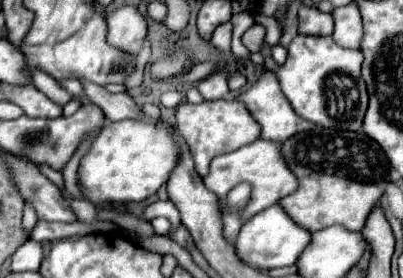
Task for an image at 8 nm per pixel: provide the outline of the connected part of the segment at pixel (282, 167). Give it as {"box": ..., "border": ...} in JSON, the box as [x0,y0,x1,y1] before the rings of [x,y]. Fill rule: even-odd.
{"box":[203,140,297,220],"border":[[[255,140],[231,154],[223,154],[223,156],[217,156],[213,158],[211,162],[211,172],[209,176],[203,178],[205,186],[209,190],[213,190],[219,198],[223,198],[235,184],[239,182],[249,182],[253,186],[253,192],[251,192],[251,200],[249,204],[243,208],[243,218],[249,220],[251,216],[255,216],[257,212],[277,204],[281,198],[285,198],[287,194],[293,194],[297,190],[297,178],[295,174],[291,174],[281,150],[279,150],[279,142],[271,142],[271,140]]]}

